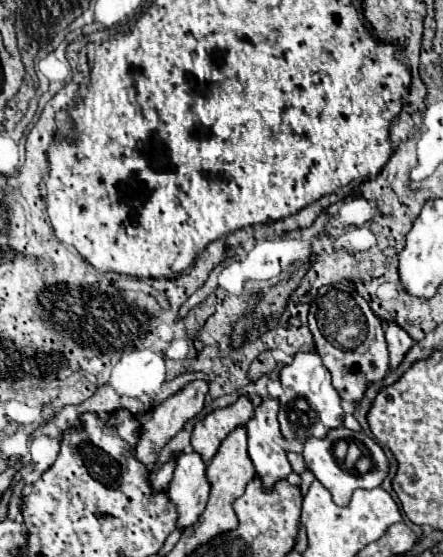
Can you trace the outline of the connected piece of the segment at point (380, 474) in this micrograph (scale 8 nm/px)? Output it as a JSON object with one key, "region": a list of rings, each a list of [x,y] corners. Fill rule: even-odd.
{"region":[[[337,427],[333,431],[329,431],[329,435],[325,439],[317,439],[317,437],[309,437],[305,441],[305,449],[303,449],[303,459],[307,463],[307,467],[313,471],[313,475],[325,485],[325,489],[333,495],[333,501],[337,505],[347,505],[349,503],[349,497],[351,493],[357,489],[357,487],[363,487],[363,489],[373,489],[373,487],[379,487],[381,481],[385,479],[389,467],[387,467],[387,457],[383,453],[383,449],[373,441],[369,439],[367,435],[363,433],[355,433],[355,431],[349,431],[345,427]],[[339,439],[345,439],[349,441],[349,453],[357,455],[355,459],[345,459],[343,463],[339,463],[333,455],[333,445],[339,441]]]}

